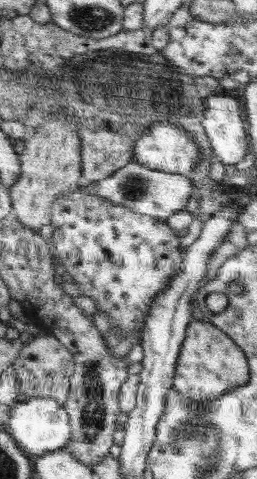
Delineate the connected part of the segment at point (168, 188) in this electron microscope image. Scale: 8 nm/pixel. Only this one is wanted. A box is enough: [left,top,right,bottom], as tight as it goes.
[85,161,193,220]

